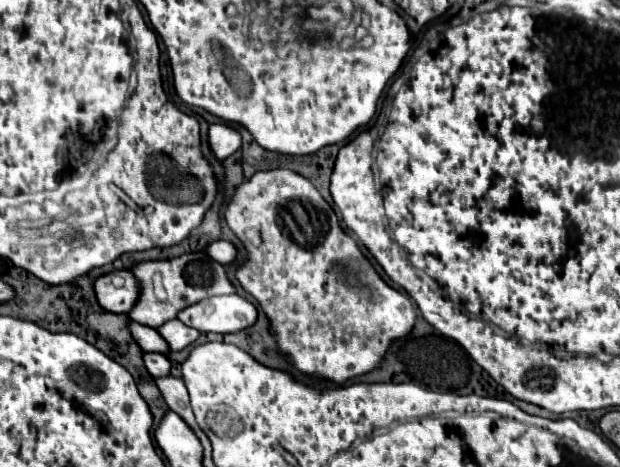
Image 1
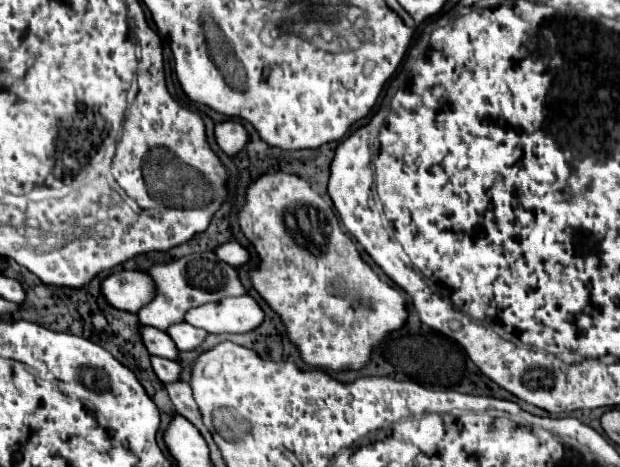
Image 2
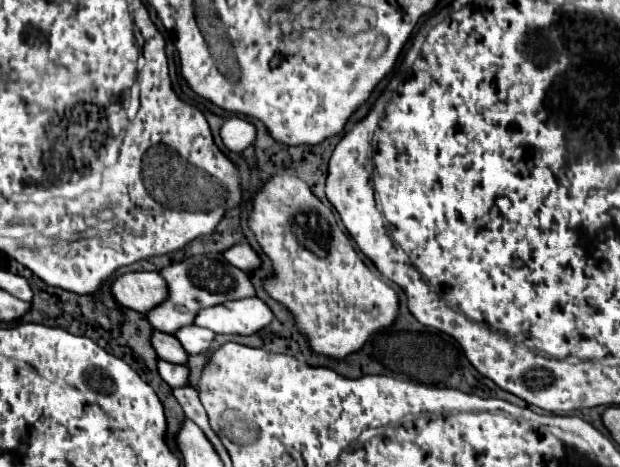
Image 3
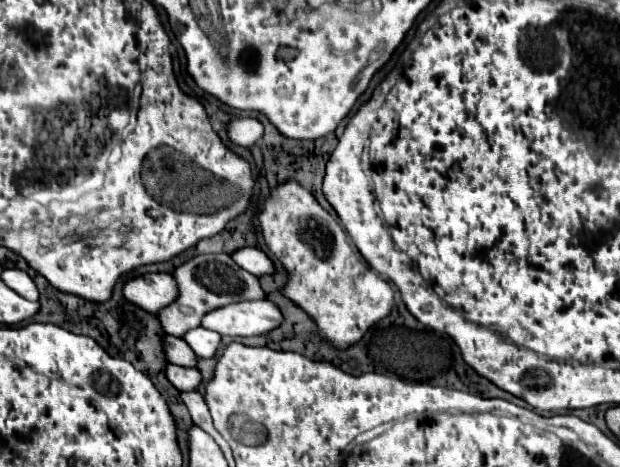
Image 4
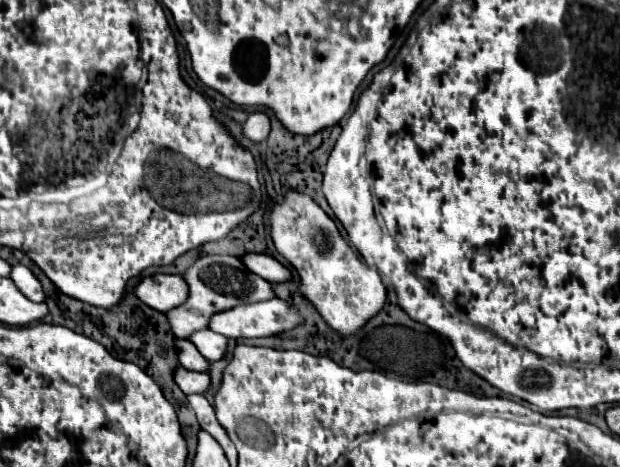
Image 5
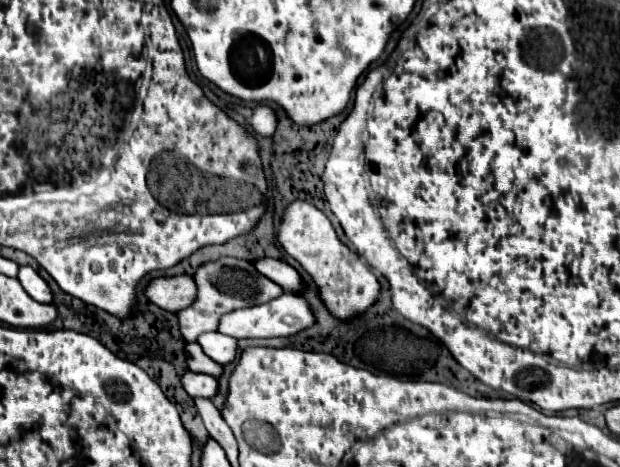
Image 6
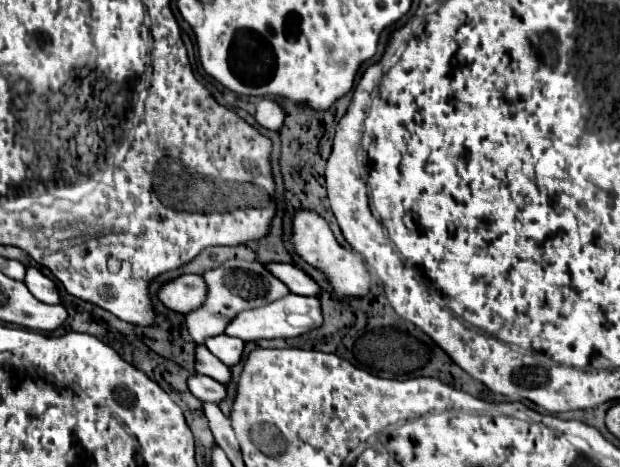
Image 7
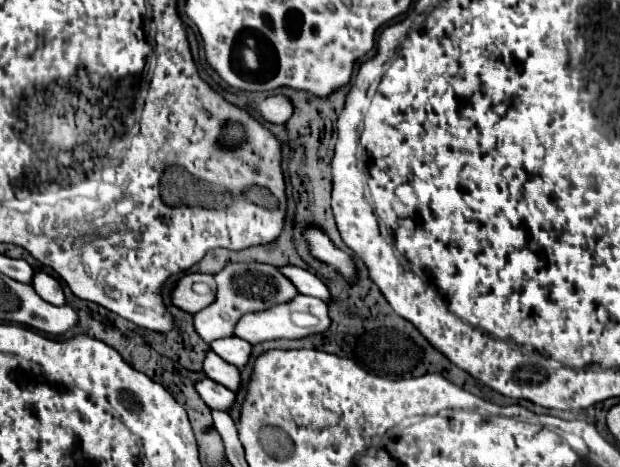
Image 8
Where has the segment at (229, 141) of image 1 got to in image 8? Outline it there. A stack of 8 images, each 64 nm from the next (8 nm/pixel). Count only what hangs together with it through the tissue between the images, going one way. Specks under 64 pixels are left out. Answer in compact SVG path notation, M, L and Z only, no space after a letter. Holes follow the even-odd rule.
M268 96L258 106L262 118L270 124L284 124L292 116L292 104L286 96Z

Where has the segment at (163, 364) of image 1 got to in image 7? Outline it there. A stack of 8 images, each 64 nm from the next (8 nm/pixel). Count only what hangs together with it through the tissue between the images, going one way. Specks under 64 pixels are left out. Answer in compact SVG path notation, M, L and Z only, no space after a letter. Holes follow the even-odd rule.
M196 374L196 376L190 376L188 378L188 390L202 402L220 402L226 398L226 388L208 378L208 376L202 376L202 374Z

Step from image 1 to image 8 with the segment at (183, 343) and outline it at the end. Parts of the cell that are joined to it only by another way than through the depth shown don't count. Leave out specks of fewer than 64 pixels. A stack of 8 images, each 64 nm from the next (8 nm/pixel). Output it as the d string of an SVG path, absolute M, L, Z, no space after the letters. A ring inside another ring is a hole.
M230 336L230 338L220 338L220 340L214 340L210 342L210 348L212 352L216 352L222 360L226 360L228 364L234 364L234 366L244 366L250 358L250 344L246 340L240 340L236 336Z

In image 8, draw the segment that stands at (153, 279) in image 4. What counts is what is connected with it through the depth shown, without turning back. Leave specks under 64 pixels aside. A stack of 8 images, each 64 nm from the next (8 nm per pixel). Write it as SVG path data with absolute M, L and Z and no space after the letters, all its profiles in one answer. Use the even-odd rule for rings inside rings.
M186 274L176 282L170 300L180 310L196 314L214 300L212 284L214 278L210 274Z

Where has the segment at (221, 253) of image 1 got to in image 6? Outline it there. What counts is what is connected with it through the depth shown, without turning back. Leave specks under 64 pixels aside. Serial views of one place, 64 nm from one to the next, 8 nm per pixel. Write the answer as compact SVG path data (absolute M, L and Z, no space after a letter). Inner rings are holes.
M258 258L252 264L256 270L260 270L260 274L268 276L272 282L280 284L284 290L288 290L288 292L302 290L300 274L292 266L288 266L286 262L276 260L276 258Z

